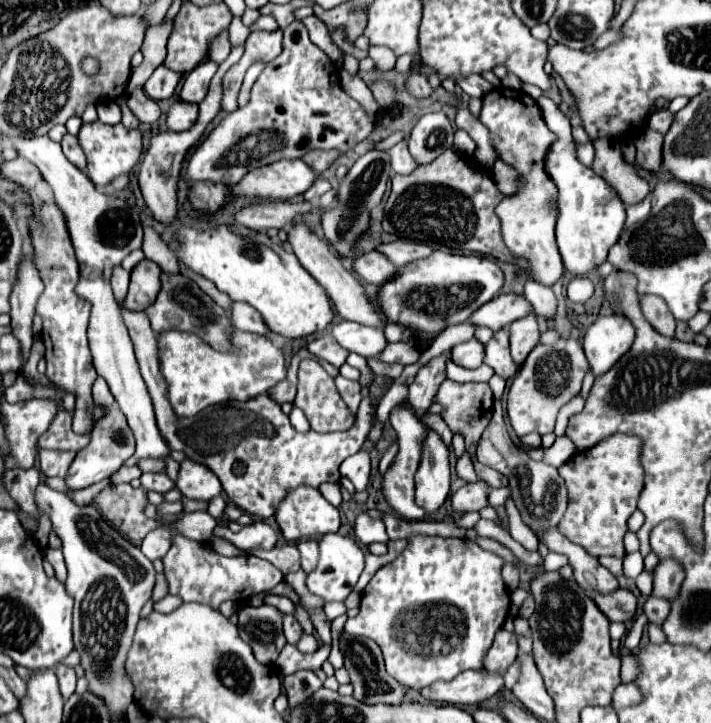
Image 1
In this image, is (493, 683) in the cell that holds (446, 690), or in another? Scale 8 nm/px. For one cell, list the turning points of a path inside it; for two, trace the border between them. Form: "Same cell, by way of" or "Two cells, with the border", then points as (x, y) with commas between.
Same cell, by way of (480, 692)

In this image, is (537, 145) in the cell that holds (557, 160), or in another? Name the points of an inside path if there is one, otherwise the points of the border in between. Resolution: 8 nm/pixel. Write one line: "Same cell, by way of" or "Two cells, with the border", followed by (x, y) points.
Two cells, with the border (537, 101), (548, 129), (557, 135), (557, 141), (552, 145), (552, 148), (549, 148), (545, 164), (548, 175), (550, 175), (557, 187), (557, 215)

